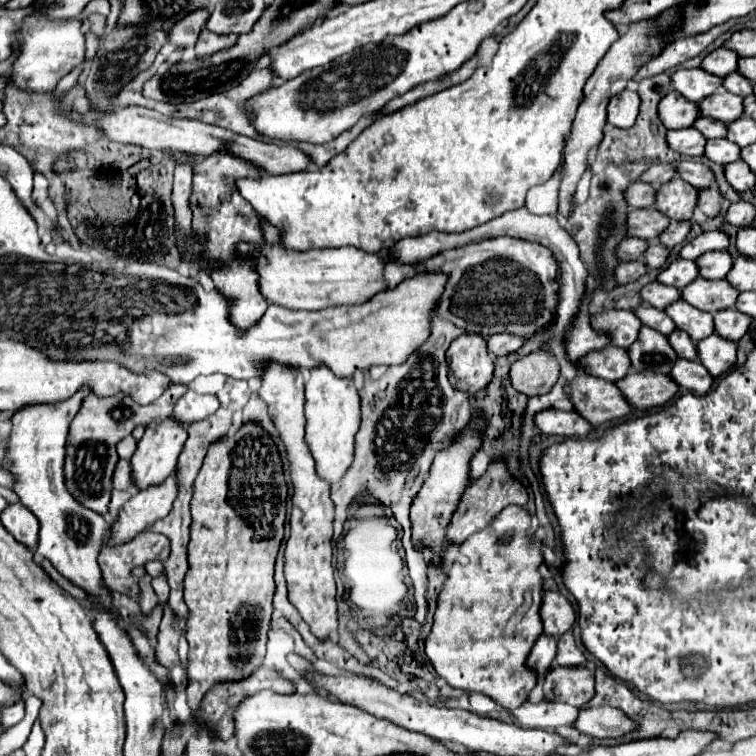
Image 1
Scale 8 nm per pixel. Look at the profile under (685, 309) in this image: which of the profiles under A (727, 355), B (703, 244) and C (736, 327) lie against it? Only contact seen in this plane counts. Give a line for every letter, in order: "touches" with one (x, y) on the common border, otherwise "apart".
A: touches (703, 338)
B: apart
C: touches (713, 323)

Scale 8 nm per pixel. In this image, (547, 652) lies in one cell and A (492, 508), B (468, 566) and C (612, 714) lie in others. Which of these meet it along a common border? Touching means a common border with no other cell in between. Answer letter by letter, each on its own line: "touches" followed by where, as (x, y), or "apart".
A: apart
B: touches (529, 654)
C: apart

